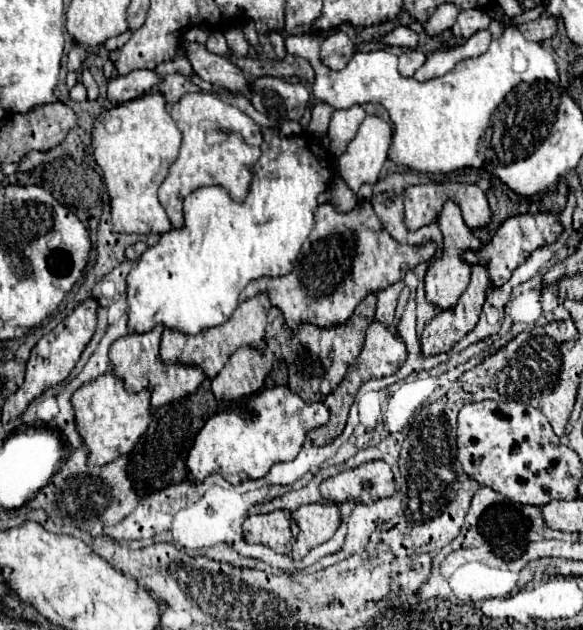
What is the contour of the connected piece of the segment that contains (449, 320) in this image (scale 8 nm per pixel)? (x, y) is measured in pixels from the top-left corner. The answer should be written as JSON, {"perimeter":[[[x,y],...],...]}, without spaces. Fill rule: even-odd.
{"perimeter":[[[472,265],[472,279],[470,279],[470,285],[468,289],[462,293],[462,297],[458,299],[456,307],[452,309],[446,309],[446,311],[440,311],[434,315],[434,319],[424,327],[422,331],[422,353],[424,355],[436,355],[436,353],[442,353],[442,351],[448,351],[452,349],[466,333],[470,333],[476,323],[478,323],[478,315],[482,311],[482,305],[484,305],[484,297],[486,297],[486,289],[490,287],[490,277],[486,273],[486,267],[484,265]]]}

